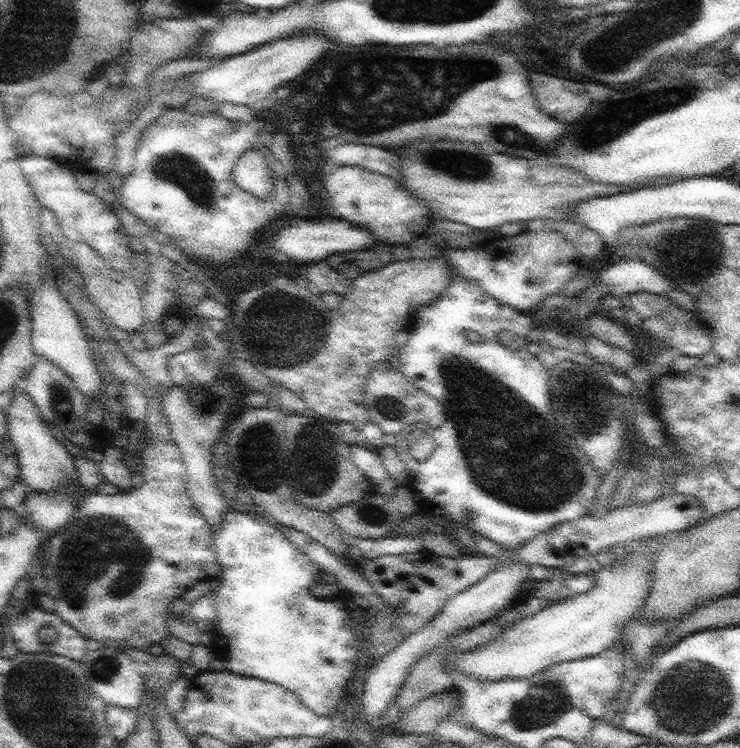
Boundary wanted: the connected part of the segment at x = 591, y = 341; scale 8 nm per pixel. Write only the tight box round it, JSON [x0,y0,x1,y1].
[584,336,640,371]

